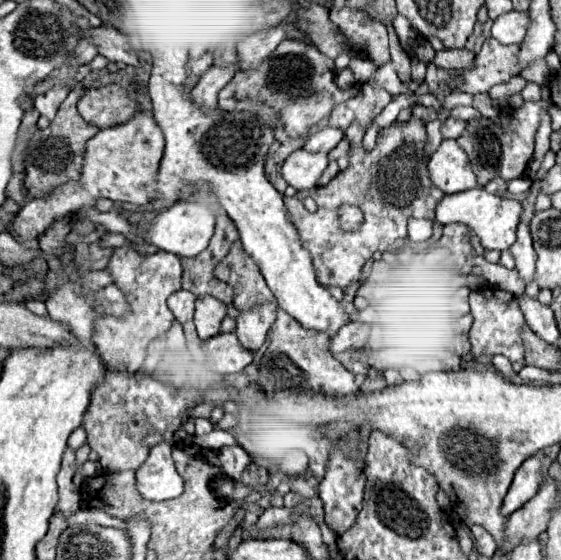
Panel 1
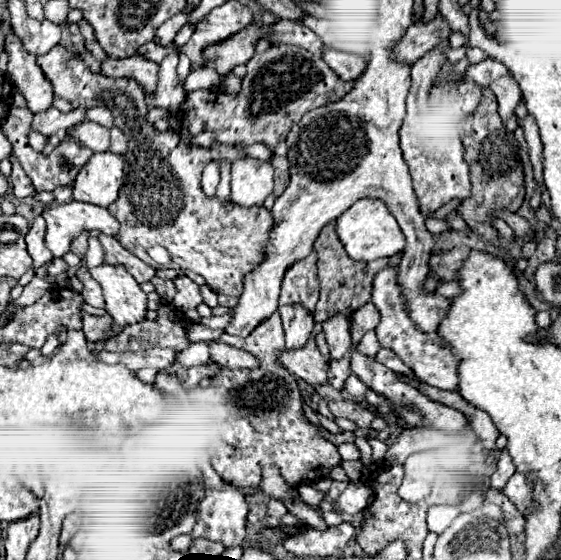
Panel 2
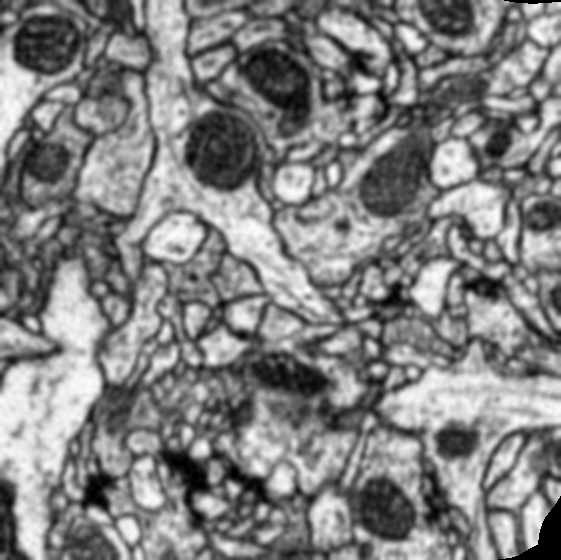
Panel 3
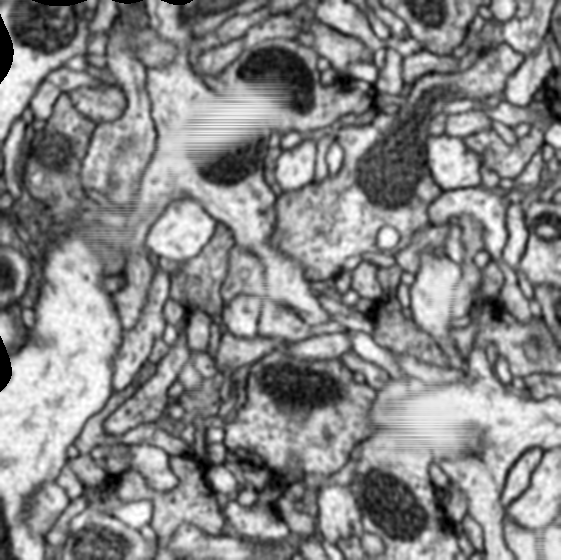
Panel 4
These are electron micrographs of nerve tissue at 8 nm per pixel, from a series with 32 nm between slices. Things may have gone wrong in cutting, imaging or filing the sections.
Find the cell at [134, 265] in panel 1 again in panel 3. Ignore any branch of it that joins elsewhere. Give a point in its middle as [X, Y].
[118, 356]

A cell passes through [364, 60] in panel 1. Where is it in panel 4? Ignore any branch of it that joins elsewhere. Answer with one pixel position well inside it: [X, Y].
[368, 72]

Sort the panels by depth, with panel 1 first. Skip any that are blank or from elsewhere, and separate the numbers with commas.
1, 3, 2, 4

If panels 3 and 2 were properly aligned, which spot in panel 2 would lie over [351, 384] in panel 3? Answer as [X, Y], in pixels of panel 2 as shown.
[215, 392]

